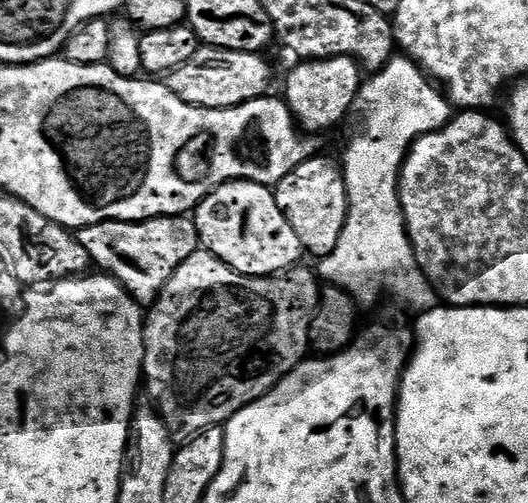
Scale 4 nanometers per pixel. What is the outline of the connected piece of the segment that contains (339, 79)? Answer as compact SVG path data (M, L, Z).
M313 58L299 60L287 74L285 101L291 115L308 135L322 135L322 130L331 130L356 105L359 88L365 81L364 71L354 58Z

